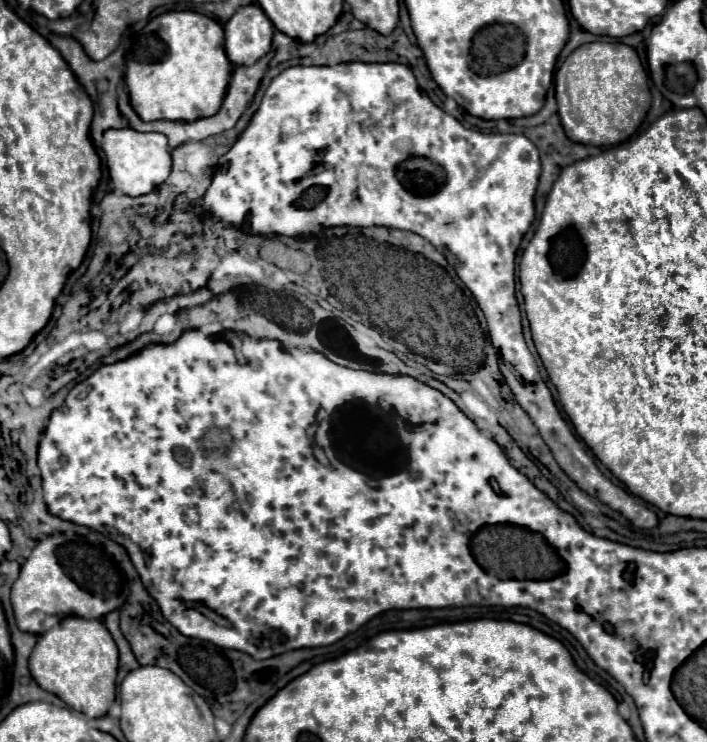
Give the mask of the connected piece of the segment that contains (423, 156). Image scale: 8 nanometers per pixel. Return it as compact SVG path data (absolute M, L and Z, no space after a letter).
M352 61L352 63L338 63L338 65L298 65L298 67L288 67L286 71L282 71L278 77L272 79L270 87L266 89L262 103L258 107L258 111L252 115L250 123L246 125L246 129L238 135L236 143L218 159L216 171L212 175L212 183L208 187L208 191L202 195L200 199L200 209L204 211L202 221L204 223L216 223L216 221L224 221L230 227L238 227L240 231L248 231L254 235L284 235L284 237L310 237L314 233L318 233L324 227L388 227L388 229L402 229L402 231L412 231L418 233L420 237L424 237L426 241L430 241L438 251L442 251L450 263L454 263L454 271L456 275L462 279L462 283L472 291L474 299L478 301L478 307L482 309L484 317L488 324L488 332L491 344L498 349L498 353L502 355L504 361L508 361L514 369L502 369L506 375L506 381L510 391L514 393L514 399L518 401L518 405L530 415L532 423L538 427L542 439L546 441L546 445L550 447L554 459L558 461L560 469L588 495L596 497L598 501L602 501L604 505L612 507L614 511L622 513L634 527L640 529L654 529L658 525L658 515L654 511L650 511L646 505L636 503L634 497L620 489L618 485L614 485L610 479L606 479L600 469L596 467L594 459L584 451L584 447L578 443L578 439L572 435L570 427L566 425L566 421L560 417L552 393L546 387L546 383L540 377L540 371L536 367L536 361L532 357L532 353L528 351L526 343L524 343L524 335L522 335L522 321L520 321L520 309L518 309L518 301L514 295L514 259L522 235L530 229L532 221L534 221L534 191L538 185L538 177L540 177L540 157L538 157L538 149L536 145L524 137L522 134L500 134L500 133L480 133L480 131L472 131L462 127L452 115L444 113L440 107L436 107L430 97L420 91L420 87L416 85L416 77L412 75L412 71L402 65L402 63L360 63L360 61Z

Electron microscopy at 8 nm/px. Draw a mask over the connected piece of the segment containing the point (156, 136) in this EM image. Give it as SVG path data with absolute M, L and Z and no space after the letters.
M108 129L102 139L102 151L106 155L106 165L114 189L138 197L150 193L154 187L164 183L170 175L170 149L166 143L166 135L162 133L140 133L136 129Z

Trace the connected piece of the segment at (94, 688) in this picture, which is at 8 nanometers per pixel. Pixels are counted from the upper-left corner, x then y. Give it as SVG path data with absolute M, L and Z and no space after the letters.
M64 617L58 627L52 627L38 637L38 643L30 655L30 673L36 683L58 695L72 711L88 717L104 717L116 697L116 671L118 649L98 619Z

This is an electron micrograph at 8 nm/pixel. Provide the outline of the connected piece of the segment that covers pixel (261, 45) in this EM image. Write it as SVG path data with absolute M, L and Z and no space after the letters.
M258 5L240 7L224 31L226 55L234 65L254 65L272 48L274 25Z

